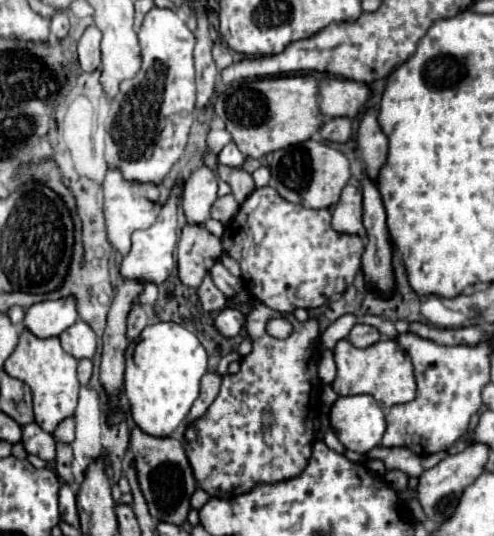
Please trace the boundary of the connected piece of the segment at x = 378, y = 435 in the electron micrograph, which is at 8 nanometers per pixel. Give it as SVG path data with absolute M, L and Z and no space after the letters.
M342 396L330 410L330 426L346 450L368 452L382 442L386 420L372 396Z

